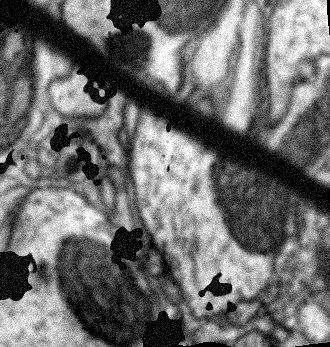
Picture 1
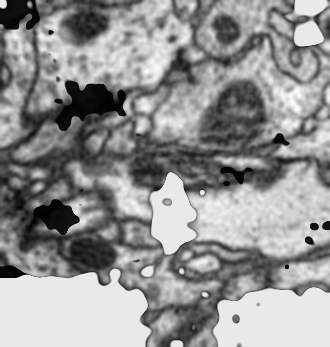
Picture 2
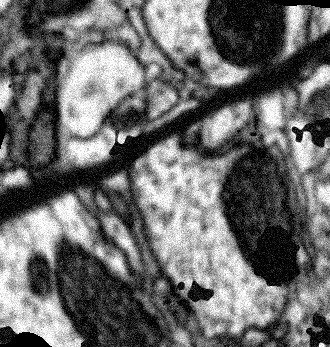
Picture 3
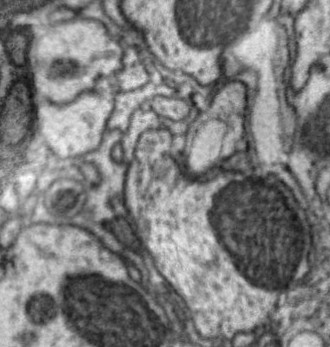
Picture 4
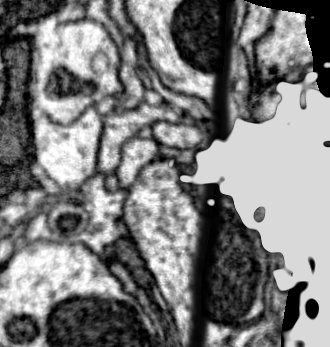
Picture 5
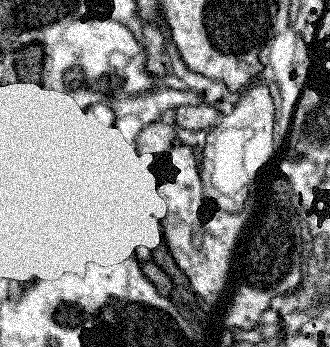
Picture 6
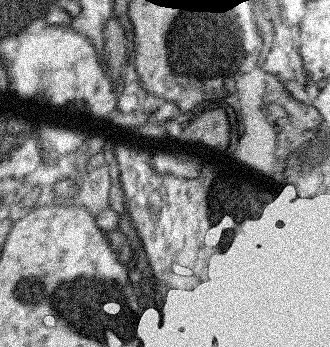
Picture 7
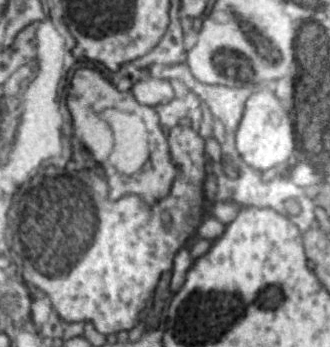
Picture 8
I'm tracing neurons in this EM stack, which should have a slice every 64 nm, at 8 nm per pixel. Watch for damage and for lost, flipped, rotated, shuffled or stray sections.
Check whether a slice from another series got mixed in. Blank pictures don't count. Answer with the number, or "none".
2

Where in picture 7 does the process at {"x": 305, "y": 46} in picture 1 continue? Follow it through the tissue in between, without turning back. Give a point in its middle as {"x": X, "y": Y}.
{"x": 327, "y": 50}

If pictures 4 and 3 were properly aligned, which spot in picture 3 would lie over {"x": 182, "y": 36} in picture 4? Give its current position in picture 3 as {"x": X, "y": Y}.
{"x": 218, "y": 49}

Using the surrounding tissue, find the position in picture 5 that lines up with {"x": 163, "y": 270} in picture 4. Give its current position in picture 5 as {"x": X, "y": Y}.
{"x": 160, "y": 292}

